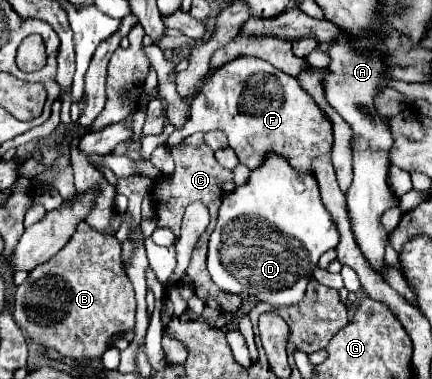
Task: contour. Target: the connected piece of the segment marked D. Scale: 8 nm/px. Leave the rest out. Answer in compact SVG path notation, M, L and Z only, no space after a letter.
M268 151L260 167L250 171L244 185L238 185L220 205L216 229L210 235L208 247L208 271L214 283L224 293L234 295L254 295L258 301L270 303L274 307L294 305L304 297L304 287L316 269L322 253L334 249L340 241L340 233L332 215L326 211L316 177L312 173L298 173L290 167L288 159L280 153Z

